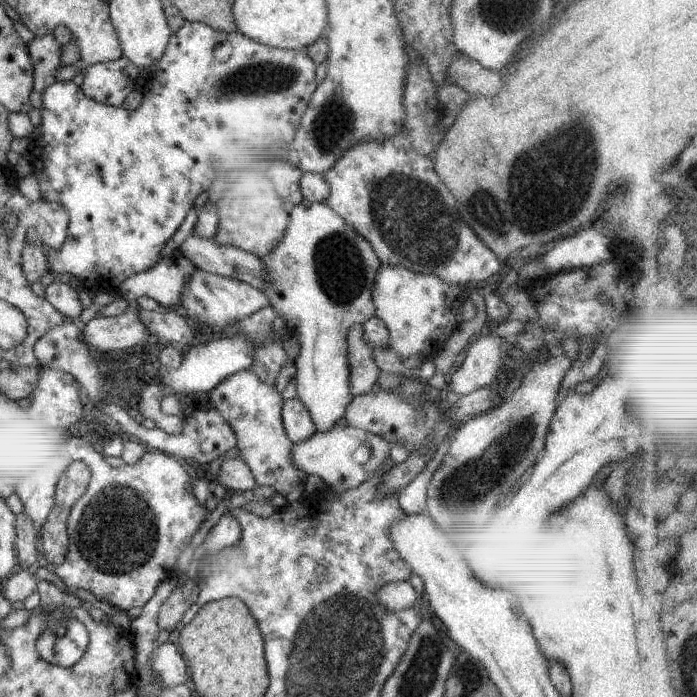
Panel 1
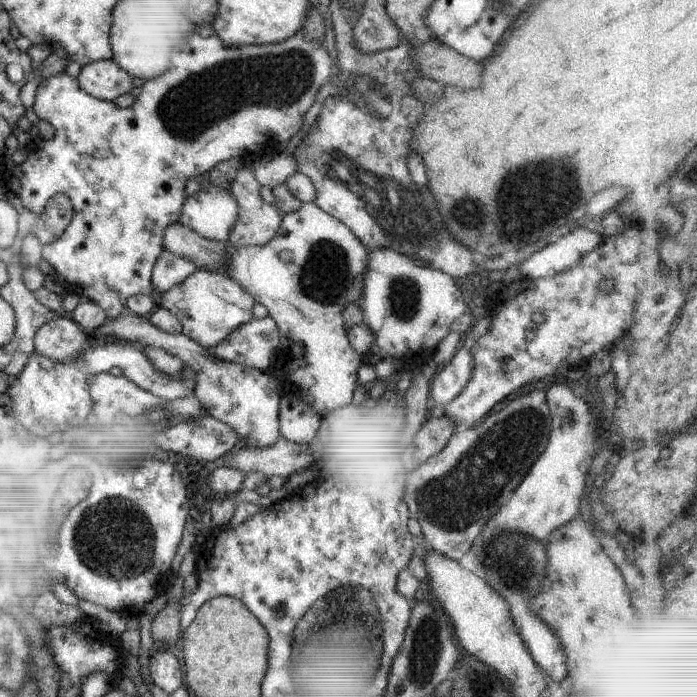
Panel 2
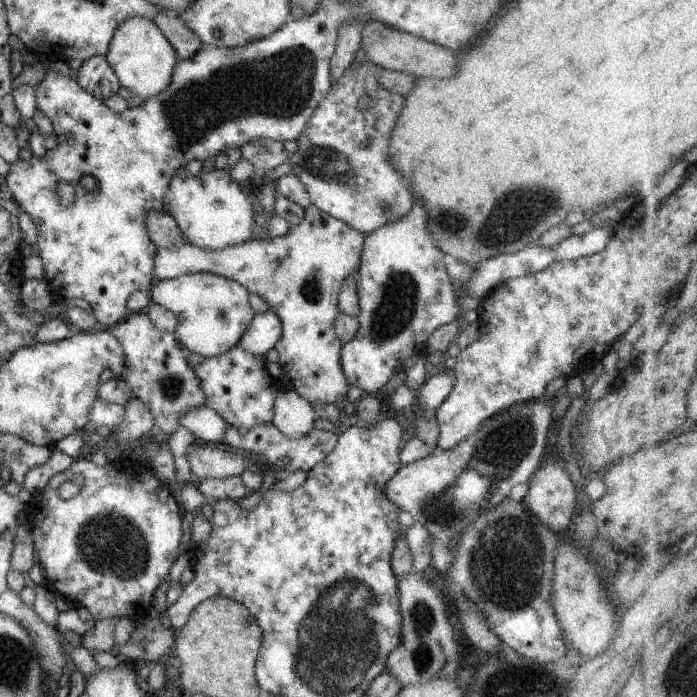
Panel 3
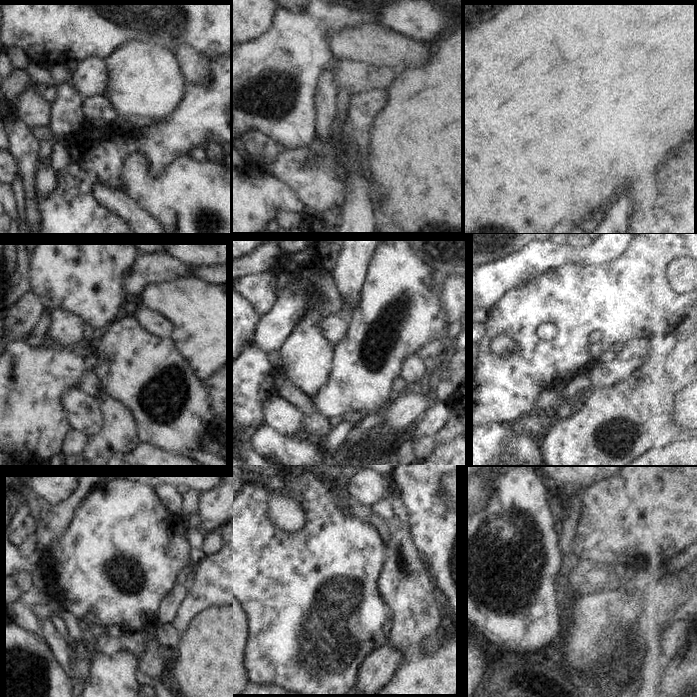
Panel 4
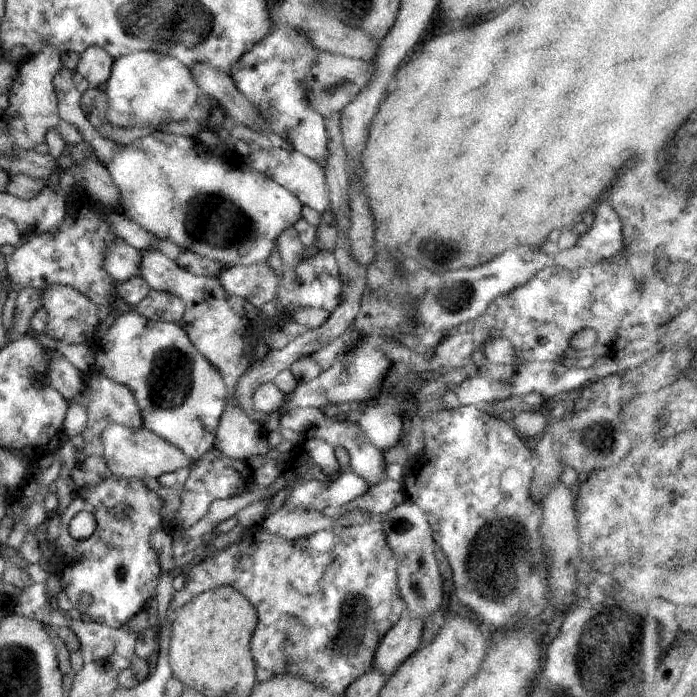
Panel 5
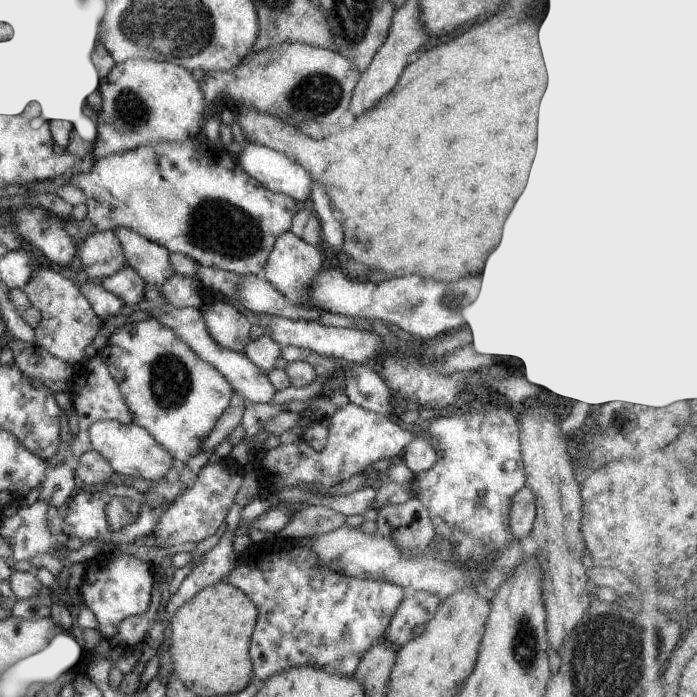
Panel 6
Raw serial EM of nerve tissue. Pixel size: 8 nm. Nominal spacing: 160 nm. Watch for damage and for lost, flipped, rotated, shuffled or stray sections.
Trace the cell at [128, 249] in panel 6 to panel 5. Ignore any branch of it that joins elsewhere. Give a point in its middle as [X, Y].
[224, 327]

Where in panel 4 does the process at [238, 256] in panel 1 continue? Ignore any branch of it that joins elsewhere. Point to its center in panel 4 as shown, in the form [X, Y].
[147, 228]

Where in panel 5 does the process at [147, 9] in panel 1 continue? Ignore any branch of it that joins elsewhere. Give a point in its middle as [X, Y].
[145, 89]

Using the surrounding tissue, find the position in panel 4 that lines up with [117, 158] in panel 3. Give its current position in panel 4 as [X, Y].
[114, 163]

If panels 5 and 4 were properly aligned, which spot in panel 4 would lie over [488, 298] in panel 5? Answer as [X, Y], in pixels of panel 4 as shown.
[496, 300]

